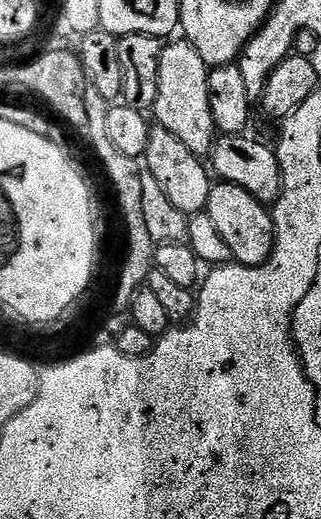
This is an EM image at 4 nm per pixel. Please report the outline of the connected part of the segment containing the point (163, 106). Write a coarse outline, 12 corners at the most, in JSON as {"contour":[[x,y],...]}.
{"contour":[[185,39],[160,55],[152,117],[188,151],[213,150],[210,69]]}

